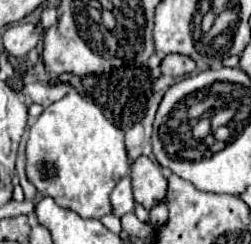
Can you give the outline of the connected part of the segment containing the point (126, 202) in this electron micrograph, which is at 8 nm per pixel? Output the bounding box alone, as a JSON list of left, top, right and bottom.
[111,178,135,218]

